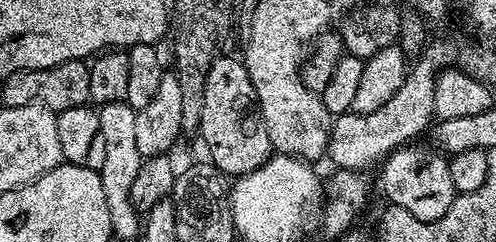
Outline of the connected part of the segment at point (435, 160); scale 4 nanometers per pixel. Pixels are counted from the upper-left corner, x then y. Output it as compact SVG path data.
M410 141L403 147L389 152L385 156L381 167L381 191L389 198L388 202L399 209L407 209L411 217L415 217L424 223L435 221L447 213L447 209L452 205L457 190L455 185L451 185L451 169L449 168L449 159L436 146L428 145L424 147L421 141Z

